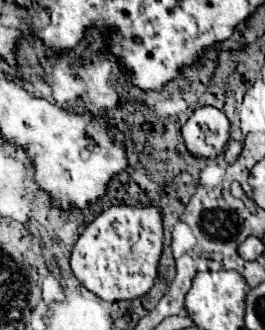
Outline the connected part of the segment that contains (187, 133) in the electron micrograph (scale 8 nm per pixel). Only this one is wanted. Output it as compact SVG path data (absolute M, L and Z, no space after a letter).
M203 106L181 126L181 134L191 154L213 158L223 152L223 146L229 140L229 120L215 106Z

